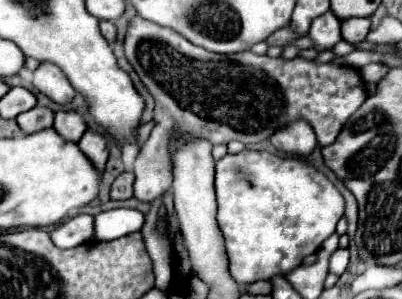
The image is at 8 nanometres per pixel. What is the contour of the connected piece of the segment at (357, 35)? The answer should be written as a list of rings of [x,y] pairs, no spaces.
[[[352,18],[342,22],[342,38],[352,46],[364,42],[368,30],[370,30],[370,18]]]

